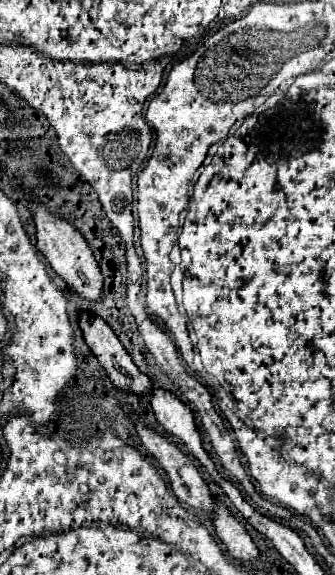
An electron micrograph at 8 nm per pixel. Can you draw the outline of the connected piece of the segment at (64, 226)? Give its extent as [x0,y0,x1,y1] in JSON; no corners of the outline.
[32,204,104,302]

